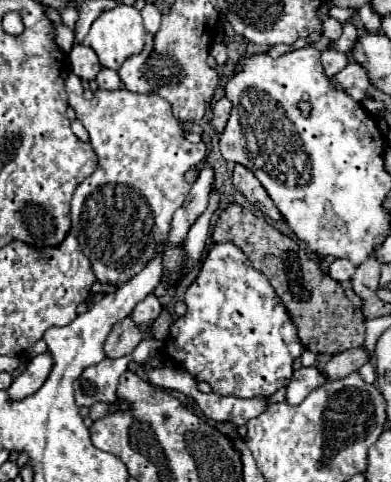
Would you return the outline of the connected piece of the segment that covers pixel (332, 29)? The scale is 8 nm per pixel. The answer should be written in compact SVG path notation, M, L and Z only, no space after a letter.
M327 17L327 19L323 21L323 35L325 35L329 41L339 39L339 37L341 37L341 23L335 21L335 19L331 19L331 17Z

